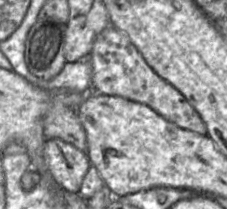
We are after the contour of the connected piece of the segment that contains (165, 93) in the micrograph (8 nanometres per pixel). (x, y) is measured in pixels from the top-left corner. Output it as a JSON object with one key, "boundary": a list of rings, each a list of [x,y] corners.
{"boundary":[[[111,24],[95,38],[89,59],[92,64],[93,92],[144,104],[180,128],[207,135],[205,123],[185,96],[157,75],[129,37]]]}

